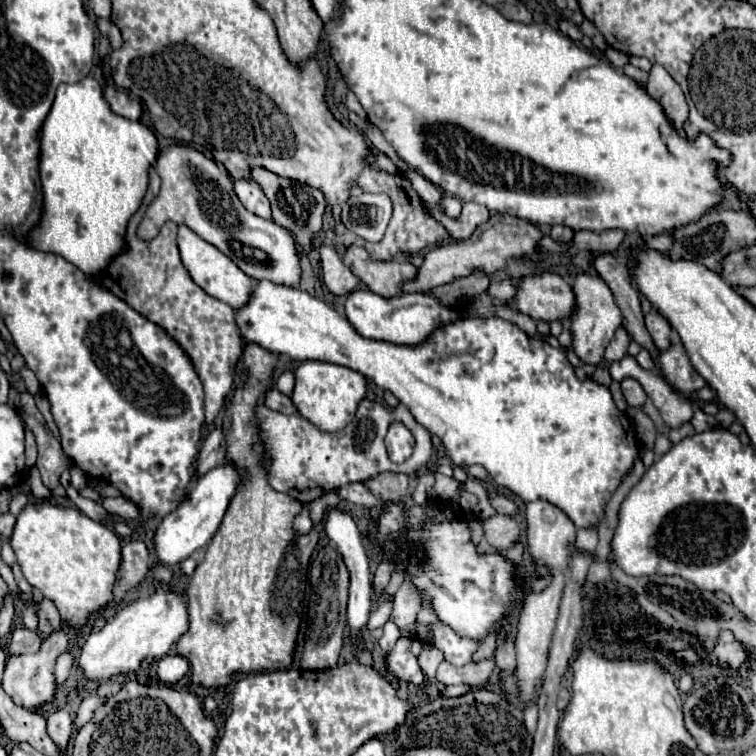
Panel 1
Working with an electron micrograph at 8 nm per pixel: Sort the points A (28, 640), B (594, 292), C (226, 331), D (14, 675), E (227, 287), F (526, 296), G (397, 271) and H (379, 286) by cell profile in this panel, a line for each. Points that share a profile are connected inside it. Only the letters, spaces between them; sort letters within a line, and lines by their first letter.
A
B
C
D
E
F
G H

